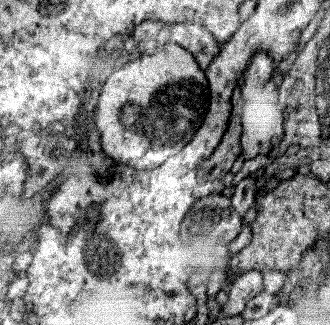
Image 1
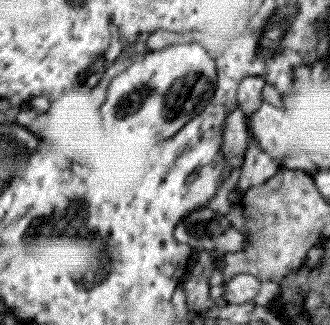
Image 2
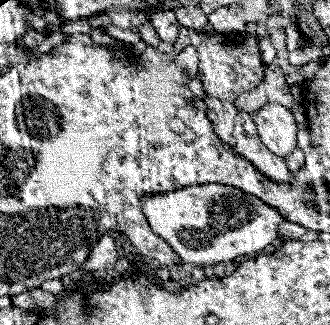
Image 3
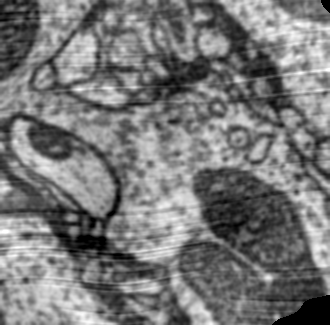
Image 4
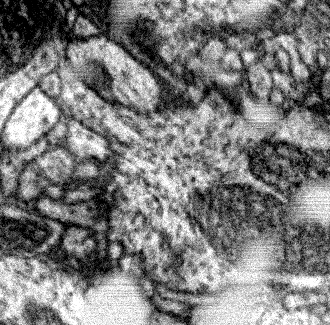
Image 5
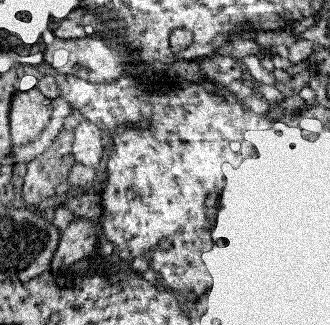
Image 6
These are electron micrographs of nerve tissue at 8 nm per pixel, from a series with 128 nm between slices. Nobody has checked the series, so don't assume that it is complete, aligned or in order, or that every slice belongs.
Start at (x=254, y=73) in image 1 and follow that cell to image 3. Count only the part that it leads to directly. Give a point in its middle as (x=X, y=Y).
(x=248, y=146)

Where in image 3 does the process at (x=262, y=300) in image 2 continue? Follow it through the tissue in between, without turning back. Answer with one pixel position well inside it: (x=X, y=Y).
(x=194, y=17)

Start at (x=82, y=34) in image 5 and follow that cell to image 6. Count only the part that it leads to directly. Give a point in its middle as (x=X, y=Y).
(x=68, y=30)

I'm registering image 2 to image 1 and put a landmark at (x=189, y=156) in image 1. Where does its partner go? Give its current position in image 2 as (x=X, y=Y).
(x=184, y=146)

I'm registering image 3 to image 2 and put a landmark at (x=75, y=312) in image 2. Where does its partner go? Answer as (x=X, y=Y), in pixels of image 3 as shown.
(x=6, y=90)

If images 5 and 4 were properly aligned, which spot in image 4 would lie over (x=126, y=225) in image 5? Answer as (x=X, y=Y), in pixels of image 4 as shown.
(x=210, y=96)

